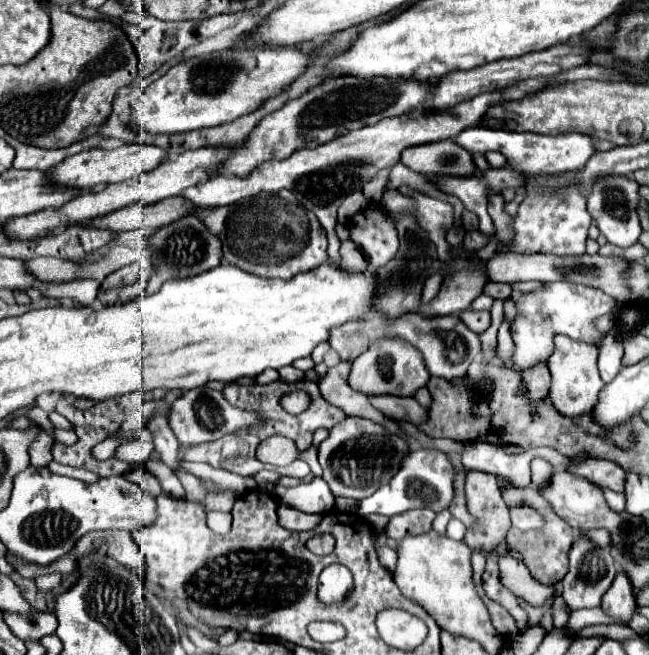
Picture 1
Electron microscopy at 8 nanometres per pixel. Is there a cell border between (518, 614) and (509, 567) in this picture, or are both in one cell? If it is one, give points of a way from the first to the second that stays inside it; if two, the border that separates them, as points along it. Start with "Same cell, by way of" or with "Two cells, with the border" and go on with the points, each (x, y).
Two cells, with the border (507, 554), (499, 558), (499, 578), (502, 585), (507, 587), (515, 595), (515, 598), (521, 599), (523, 604)

